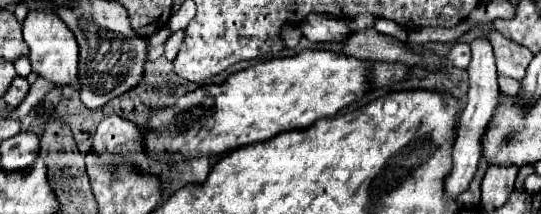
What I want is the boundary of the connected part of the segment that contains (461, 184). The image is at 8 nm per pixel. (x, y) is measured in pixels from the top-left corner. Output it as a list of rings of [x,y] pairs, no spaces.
[[[475,38],[471,44],[471,64],[469,64],[469,94],[467,94],[467,106],[461,112],[459,118],[459,128],[457,128],[457,140],[453,146],[453,170],[445,180],[445,192],[451,198],[457,198],[463,190],[467,190],[475,170],[477,162],[481,158],[481,136],[485,134],[493,110],[499,104],[499,86],[497,86],[497,70],[495,70],[495,58],[493,58],[493,48],[487,38]]]

